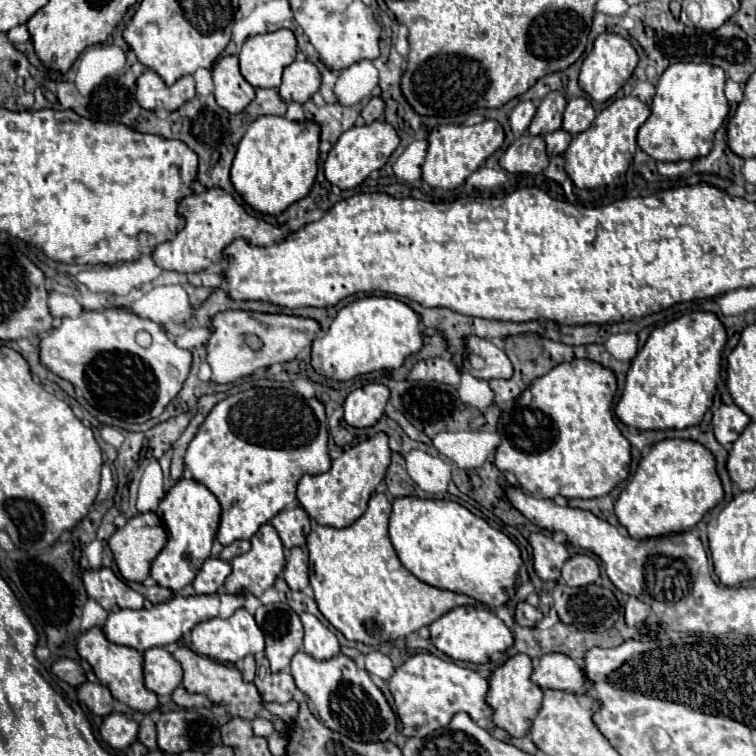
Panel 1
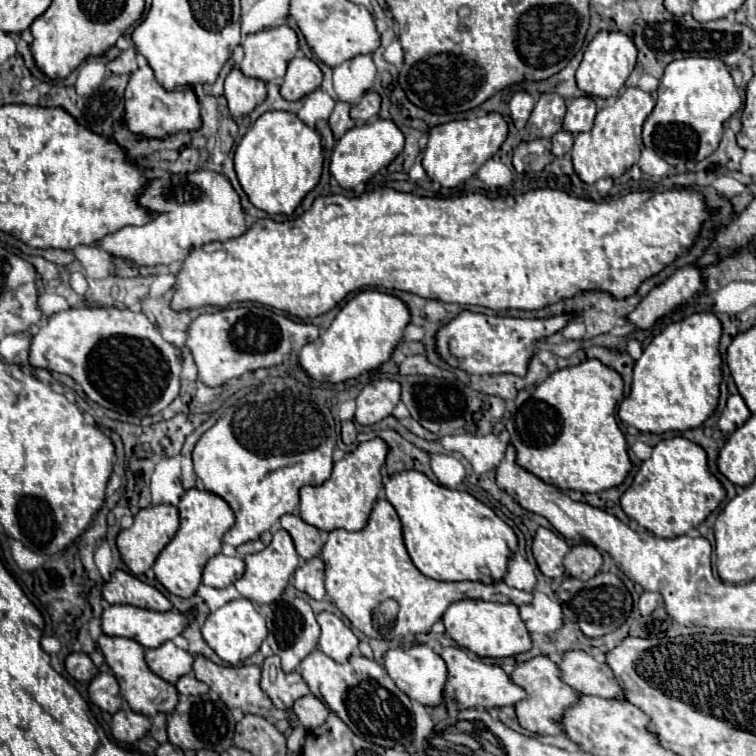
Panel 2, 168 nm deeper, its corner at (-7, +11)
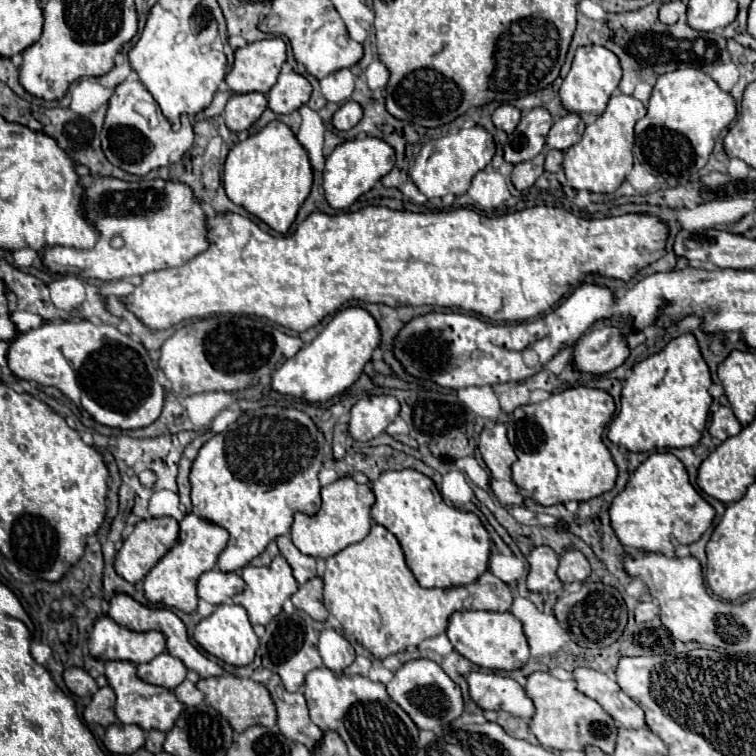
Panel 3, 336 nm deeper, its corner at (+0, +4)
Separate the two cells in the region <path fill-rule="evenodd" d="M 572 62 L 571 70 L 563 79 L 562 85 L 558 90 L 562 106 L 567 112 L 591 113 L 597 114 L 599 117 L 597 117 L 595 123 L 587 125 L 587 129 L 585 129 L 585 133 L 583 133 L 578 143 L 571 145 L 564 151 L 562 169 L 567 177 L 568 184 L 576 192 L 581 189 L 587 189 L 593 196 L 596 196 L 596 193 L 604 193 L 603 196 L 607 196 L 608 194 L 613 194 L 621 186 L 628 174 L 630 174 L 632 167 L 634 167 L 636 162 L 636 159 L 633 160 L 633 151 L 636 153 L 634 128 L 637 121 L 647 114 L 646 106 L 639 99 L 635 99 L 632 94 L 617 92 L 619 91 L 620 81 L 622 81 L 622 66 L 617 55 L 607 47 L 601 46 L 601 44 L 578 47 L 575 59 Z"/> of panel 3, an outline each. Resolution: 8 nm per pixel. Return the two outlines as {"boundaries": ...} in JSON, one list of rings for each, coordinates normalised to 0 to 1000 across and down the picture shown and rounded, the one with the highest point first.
{"boundaries":[[[[779,58],[765,62],[757,82],[755,93],[738,119],[743,140],[755,149],[782,149],[790,153],[798,151],[806,130],[819,120],[823,107],[823,87],[816,73],[795,58]]],[[[816,122],[806,130],[803,143],[798,151],[791,152],[787,163],[776,165],[769,185],[746,200],[743,224],[751,243],[762,254],[776,250],[784,259],[788,259],[788,255],[803,259],[821,246],[841,214],[841,210],[837,212],[837,200],[841,202],[839,169],[853,151],[854,140],[836,124]]]]}

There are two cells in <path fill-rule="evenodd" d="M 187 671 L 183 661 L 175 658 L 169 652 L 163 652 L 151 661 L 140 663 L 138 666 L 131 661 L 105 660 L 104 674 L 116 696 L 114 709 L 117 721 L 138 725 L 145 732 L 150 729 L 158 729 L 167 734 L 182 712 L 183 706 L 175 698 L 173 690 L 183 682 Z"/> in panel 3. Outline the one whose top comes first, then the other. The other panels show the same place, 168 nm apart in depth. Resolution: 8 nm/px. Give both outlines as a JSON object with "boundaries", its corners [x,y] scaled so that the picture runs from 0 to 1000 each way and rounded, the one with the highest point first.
{"boundaries":[[[[216,862],[200,874],[181,881],[181,894],[188,901],[224,913],[231,913],[242,902],[247,888],[242,874],[224,862]]],[[[139,873],[138,892],[144,907],[152,915],[153,930],[151,938],[156,955],[183,959],[192,968],[198,964],[209,964],[209,967],[221,971],[221,967],[225,967],[228,958],[237,950],[242,937],[239,929],[231,923],[229,913],[188,901],[181,894],[181,881],[173,874]]]]}

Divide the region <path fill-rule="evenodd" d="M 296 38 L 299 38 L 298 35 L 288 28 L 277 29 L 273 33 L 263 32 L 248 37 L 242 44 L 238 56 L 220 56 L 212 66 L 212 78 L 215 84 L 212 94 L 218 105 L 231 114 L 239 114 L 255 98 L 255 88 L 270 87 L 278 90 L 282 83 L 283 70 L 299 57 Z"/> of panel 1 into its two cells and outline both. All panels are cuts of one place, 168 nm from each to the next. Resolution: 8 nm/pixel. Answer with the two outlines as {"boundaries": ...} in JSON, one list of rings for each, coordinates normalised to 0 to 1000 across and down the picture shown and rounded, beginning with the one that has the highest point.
{"boundaries":[[[[366,38],[366,41],[348,42],[336,49],[328,49],[320,58],[315,71],[316,86],[321,103],[335,114],[335,116],[357,115],[368,119],[373,110],[373,97],[378,89],[382,89],[388,81],[392,81],[393,73],[393,45],[388,40]]],[[[312,73],[291,74],[280,87],[284,111],[282,126],[295,146],[306,151],[321,148],[337,130],[337,116],[321,103]]]]}

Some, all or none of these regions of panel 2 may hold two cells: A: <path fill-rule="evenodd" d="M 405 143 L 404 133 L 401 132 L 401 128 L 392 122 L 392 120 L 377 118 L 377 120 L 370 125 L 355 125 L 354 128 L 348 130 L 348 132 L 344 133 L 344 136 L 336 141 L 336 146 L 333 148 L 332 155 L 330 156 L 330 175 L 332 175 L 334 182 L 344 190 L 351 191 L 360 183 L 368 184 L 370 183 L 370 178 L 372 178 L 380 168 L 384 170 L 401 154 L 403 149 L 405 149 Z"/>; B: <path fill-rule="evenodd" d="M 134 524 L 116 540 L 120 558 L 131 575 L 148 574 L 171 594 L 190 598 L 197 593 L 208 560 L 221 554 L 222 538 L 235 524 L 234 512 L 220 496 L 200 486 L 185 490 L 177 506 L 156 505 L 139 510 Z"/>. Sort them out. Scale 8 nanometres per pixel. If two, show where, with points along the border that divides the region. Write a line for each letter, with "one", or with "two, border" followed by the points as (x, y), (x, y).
A: one
B: two, border (177, 506), (179, 525), (175, 534), (157, 555), (151, 572)

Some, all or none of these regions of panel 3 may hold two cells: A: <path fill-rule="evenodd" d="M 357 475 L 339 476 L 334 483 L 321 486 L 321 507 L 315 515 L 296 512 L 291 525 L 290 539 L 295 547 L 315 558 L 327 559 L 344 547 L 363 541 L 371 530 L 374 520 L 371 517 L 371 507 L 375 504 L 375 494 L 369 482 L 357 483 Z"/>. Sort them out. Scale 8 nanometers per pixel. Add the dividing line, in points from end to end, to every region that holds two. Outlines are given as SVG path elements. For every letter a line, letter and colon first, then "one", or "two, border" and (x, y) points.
A: one

